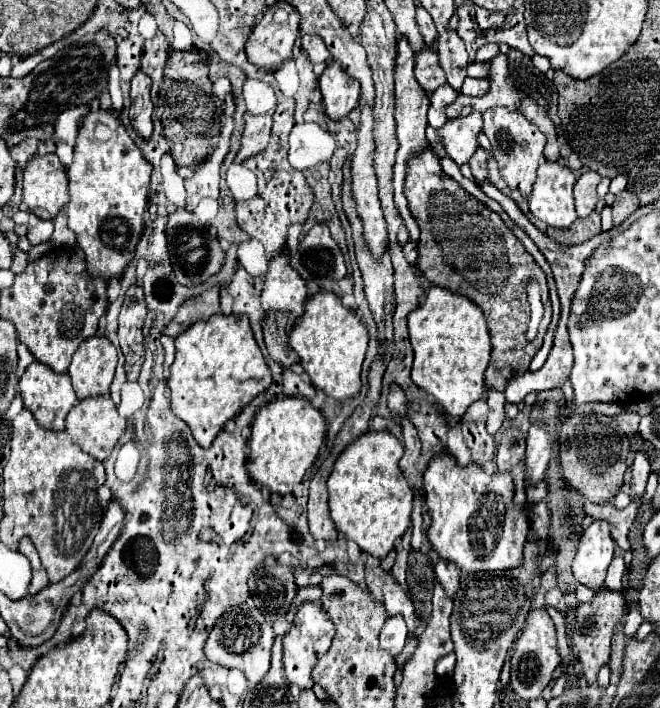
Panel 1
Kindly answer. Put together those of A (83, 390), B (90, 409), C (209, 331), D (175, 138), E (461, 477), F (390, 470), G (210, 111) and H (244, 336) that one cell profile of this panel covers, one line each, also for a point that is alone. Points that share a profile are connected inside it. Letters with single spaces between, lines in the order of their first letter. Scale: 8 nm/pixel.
A
B
C H
D G
E
F

